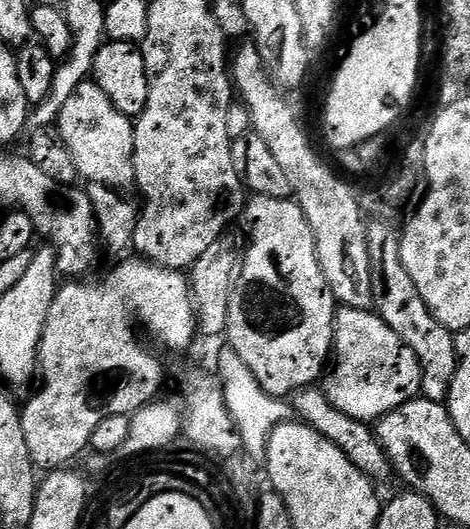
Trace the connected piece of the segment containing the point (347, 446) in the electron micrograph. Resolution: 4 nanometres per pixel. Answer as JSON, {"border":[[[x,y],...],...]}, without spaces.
{"border":[[[318,385],[307,387],[305,390],[299,390],[293,395],[293,414],[298,421],[313,427],[325,440],[337,444],[341,452],[354,464],[357,469],[364,474],[366,478],[382,484],[387,477],[392,477],[393,467],[385,448],[379,443],[379,437],[375,435],[374,429],[368,423],[361,420],[353,420],[353,416],[345,416],[327,398],[326,389]]]}

